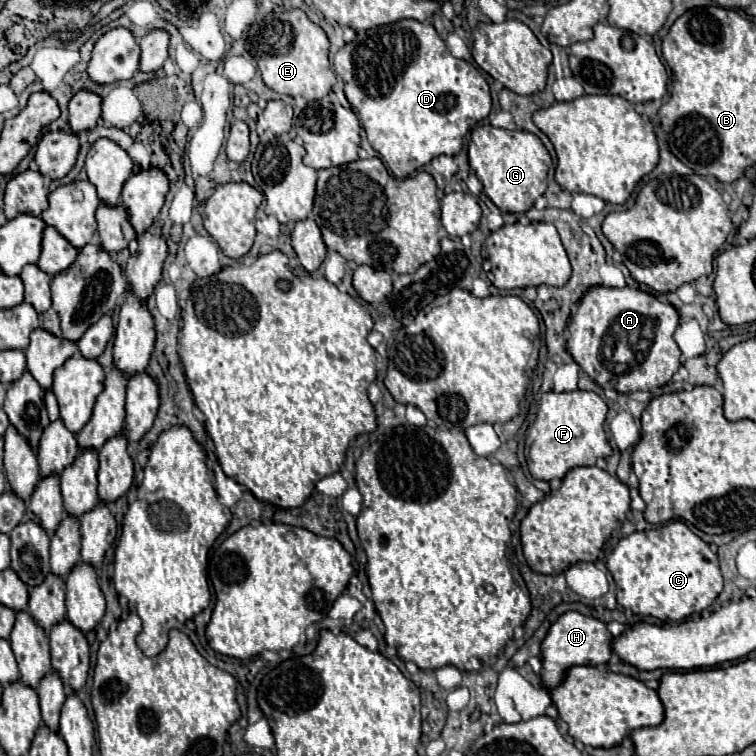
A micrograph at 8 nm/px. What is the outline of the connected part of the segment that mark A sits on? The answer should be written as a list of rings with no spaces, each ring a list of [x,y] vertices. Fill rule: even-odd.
[[[594,286],[580,300],[568,326],[568,352],[580,364],[580,368],[600,386],[612,382],[620,394],[650,390],[654,386],[668,384],[680,368],[682,352],[672,338],[678,322],[678,310],[668,302],[660,302],[652,294],[628,286]],[[624,342],[628,342],[630,360],[622,360],[616,354],[618,346],[622,346]]]

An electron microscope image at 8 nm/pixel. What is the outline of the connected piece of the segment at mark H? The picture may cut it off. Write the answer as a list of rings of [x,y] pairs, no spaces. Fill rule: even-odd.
[[[566,612],[562,614],[548,630],[546,638],[542,640],[542,670],[540,680],[544,688],[556,688],[564,682],[568,668],[572,666],[600,666],[606,664],[612,656],[612,634],[606,630],[606,624],[594,620],[590,616],[582,616],[580,612]]]

